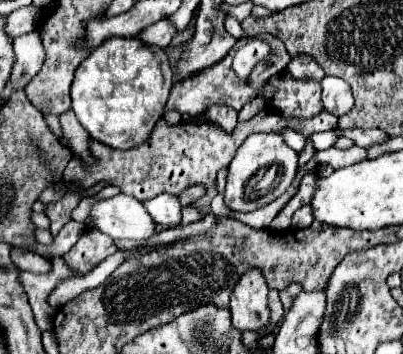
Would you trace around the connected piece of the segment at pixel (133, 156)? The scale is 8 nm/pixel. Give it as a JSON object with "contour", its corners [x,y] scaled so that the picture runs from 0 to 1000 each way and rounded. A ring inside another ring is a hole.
{"contour":[[[653,311],[638,328],[628,328],[613,345],[593,345],[578,367],[578,379],[563,379],[548,356],[538,350],[479,350],[479,345],[449,345],[439,356],[419,356],[409,339],[395,339],[370,390],[325,424],[285,424],[270,418],[251,401],[226,401],[226,435],[241,446],[236,469],[206,469],[201,446],[186,441],[166,475],[161,475],[161,503],[191,503],[211,531],[226,531],[241,514],[266,514],[280,525],[295,525],[305,548],[320,548],[340,559],[345,571],[360,571],[370,559],[385,559],[404,542],[444,554],[459,531],[479,520],[509,520],[524,531],[533,520],[538,486],[578,452],[578,435],[588,418],[608,401],[618,379],[633,373],[692,373],[707,362],[722,362],[757,390],[772,384],[777,373],[801,373],[801,367],[826,367],[836,356],[836,328],[821,316],[801,311],[797,322],[777,333],[707,333],[692,328],[687,316]]]}

